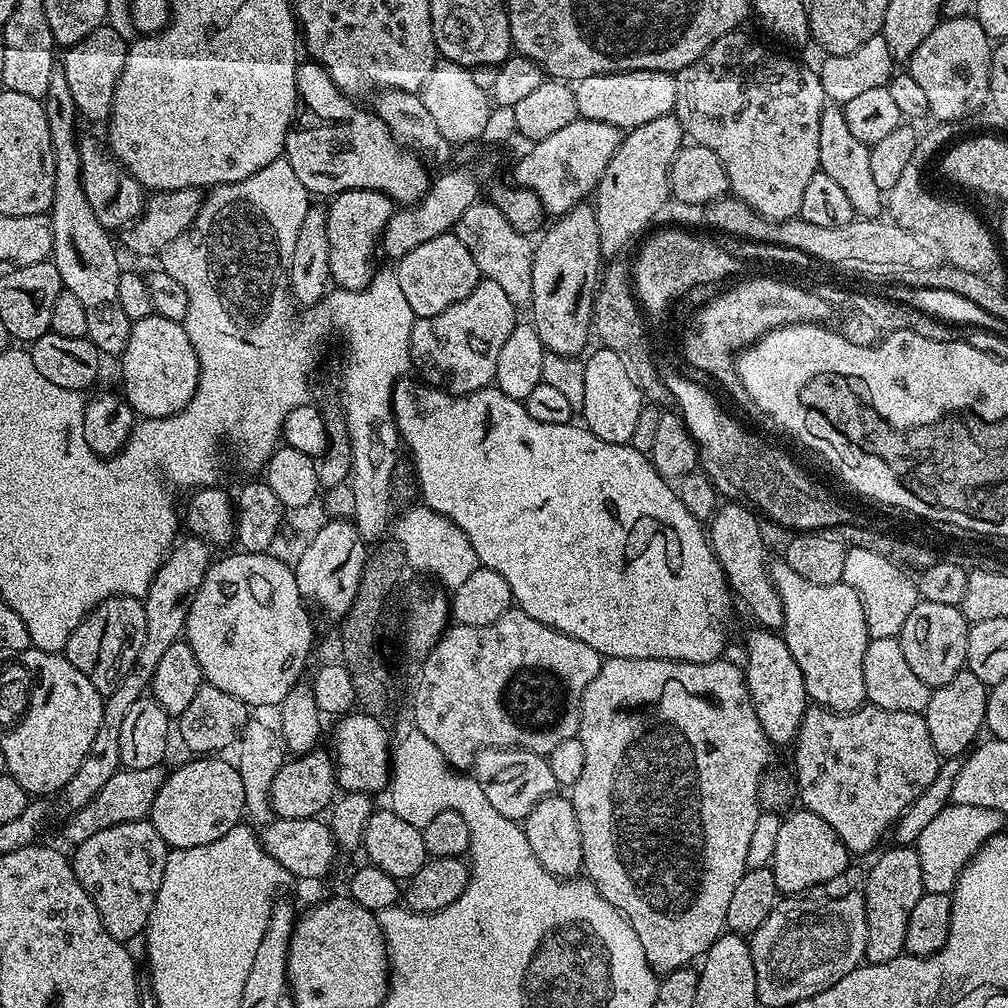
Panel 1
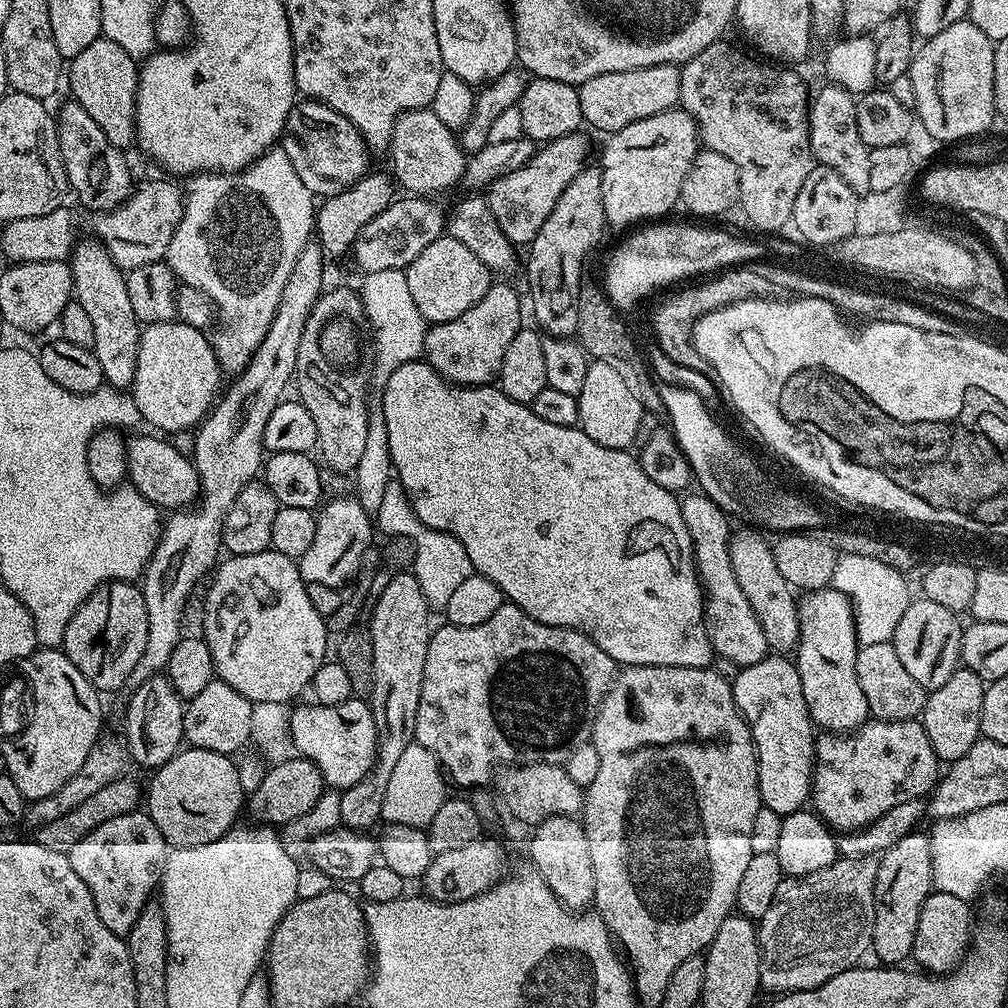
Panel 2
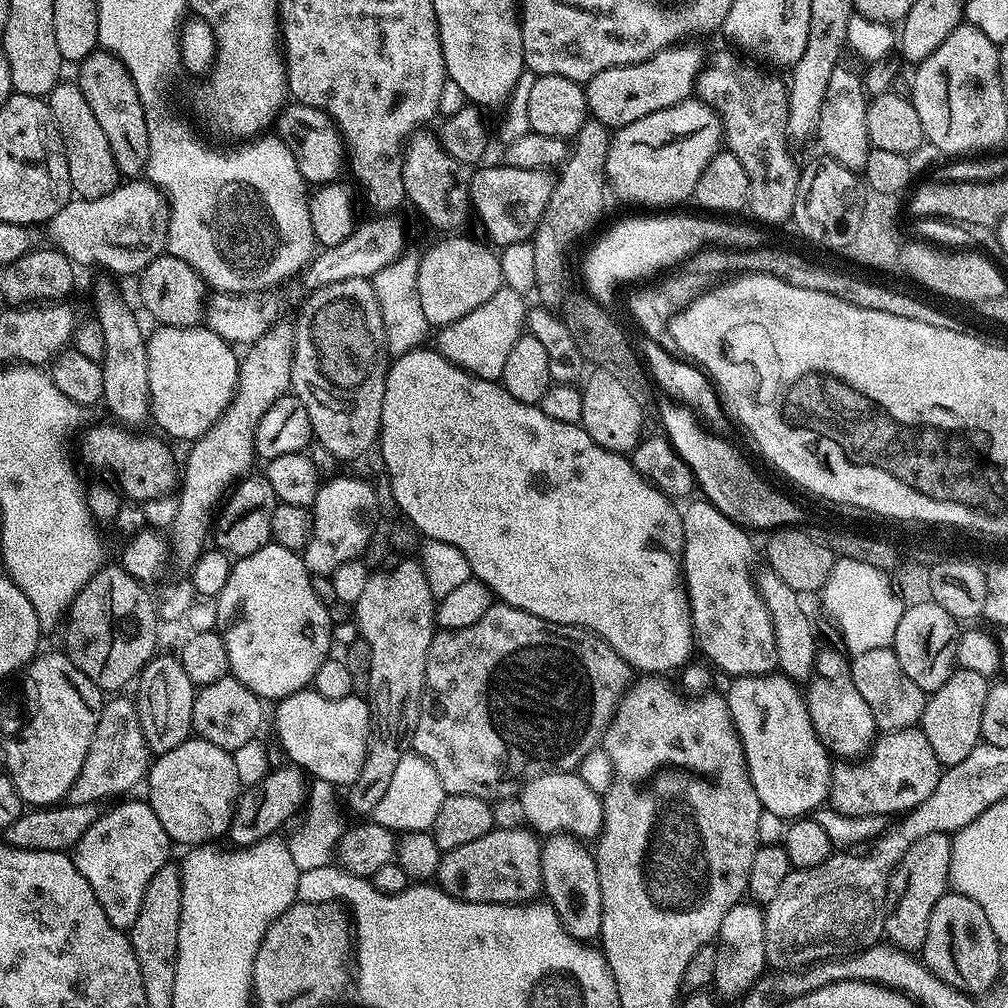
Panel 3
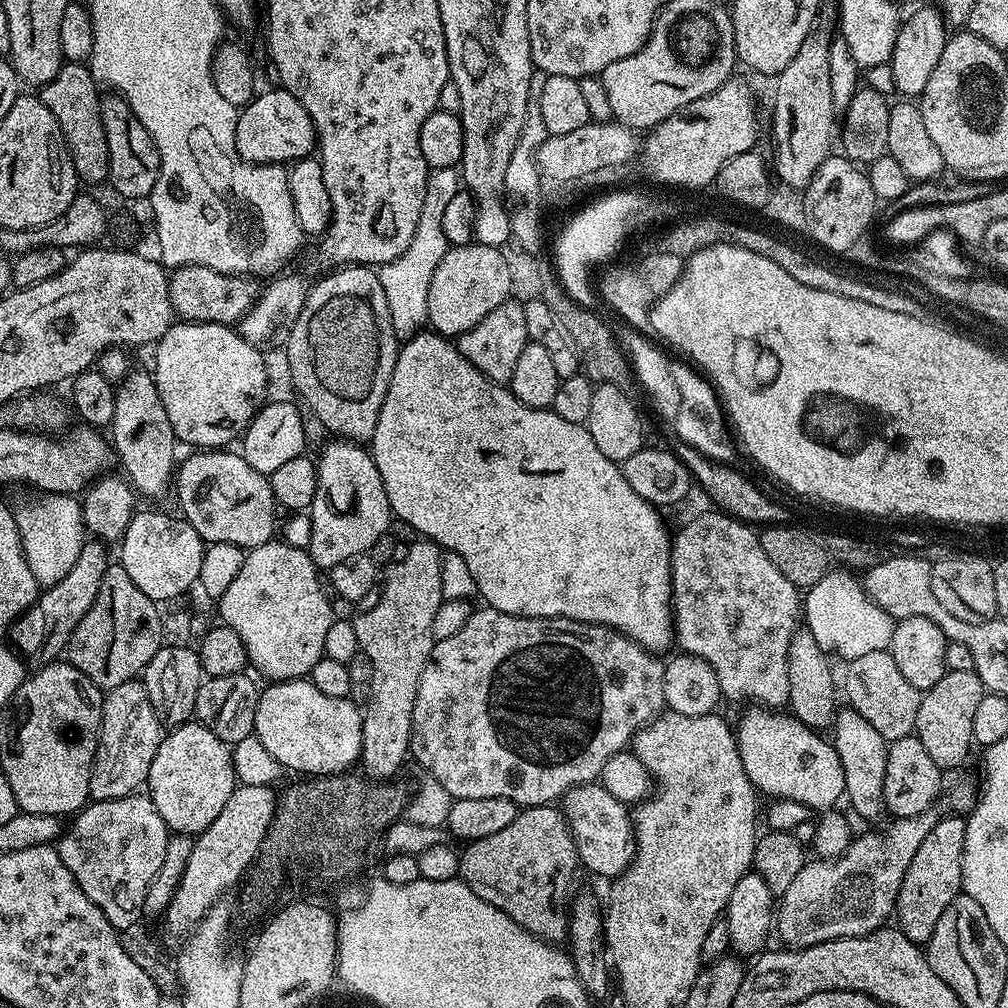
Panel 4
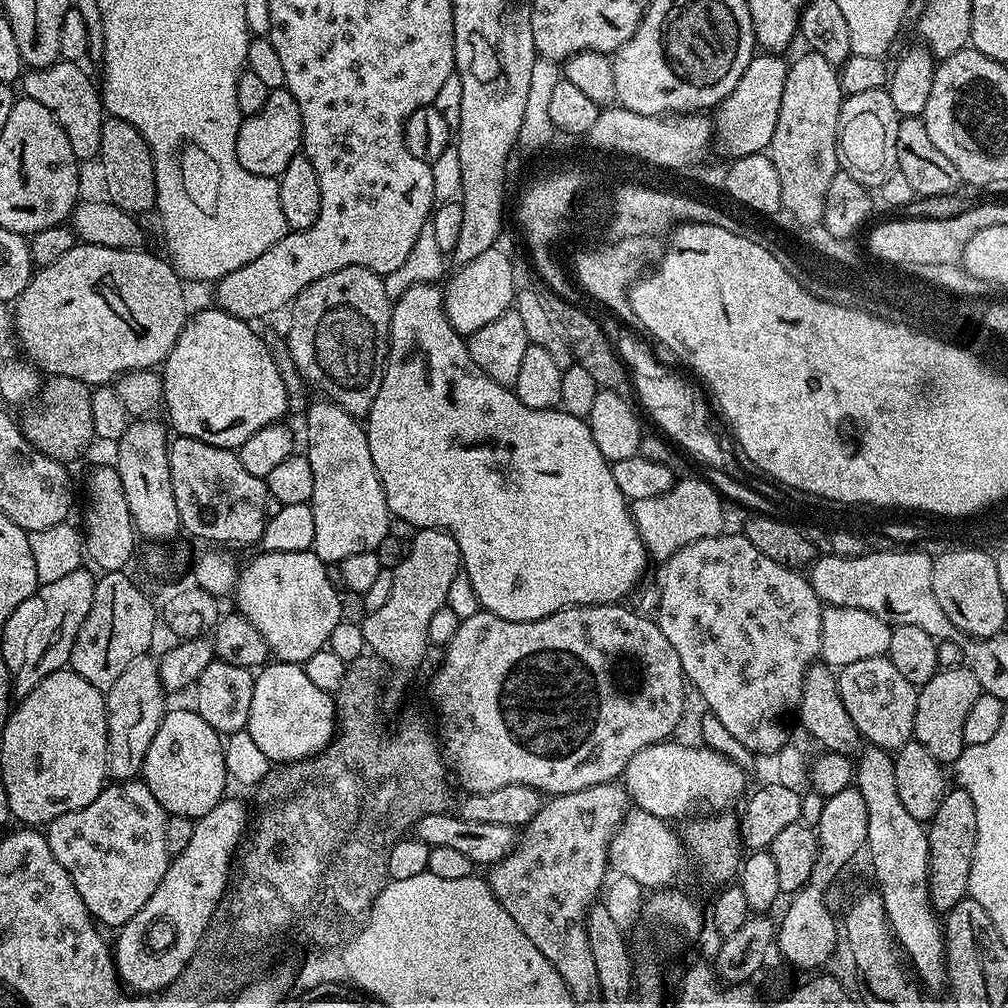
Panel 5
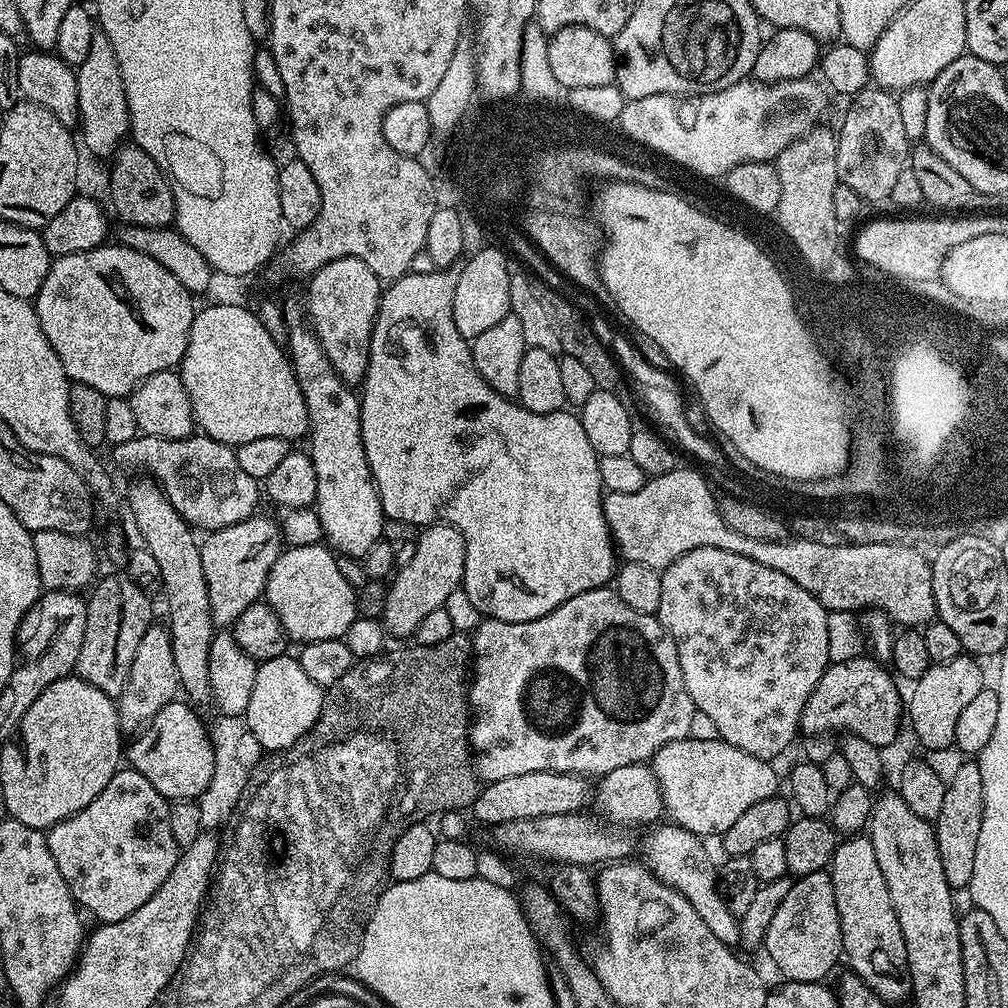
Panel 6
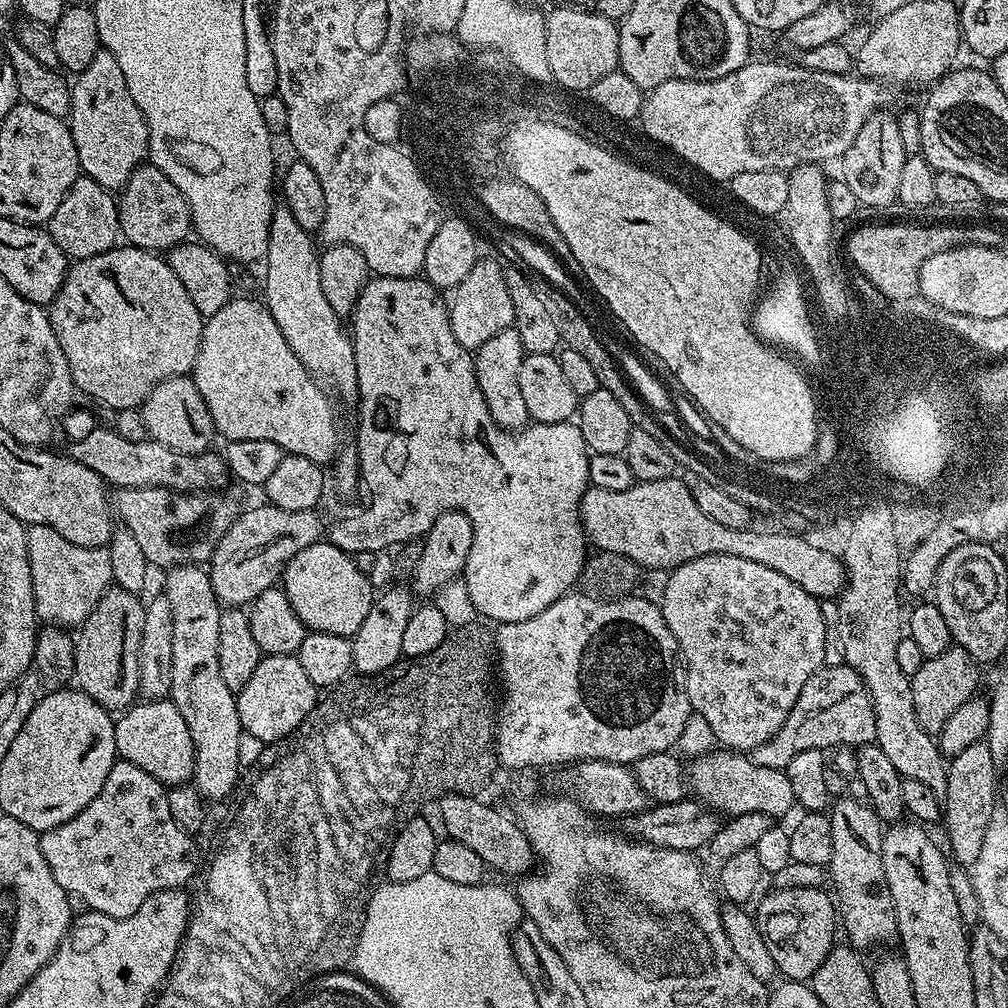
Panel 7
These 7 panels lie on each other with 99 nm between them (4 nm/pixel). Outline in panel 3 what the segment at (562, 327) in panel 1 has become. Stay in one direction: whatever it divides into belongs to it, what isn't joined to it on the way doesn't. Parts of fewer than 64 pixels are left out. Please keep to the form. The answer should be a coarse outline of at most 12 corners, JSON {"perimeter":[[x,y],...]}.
{"perimeter":[[610,129],[574,137],[532,240],[535,291],[564,297],[564,263],[600,220]]}

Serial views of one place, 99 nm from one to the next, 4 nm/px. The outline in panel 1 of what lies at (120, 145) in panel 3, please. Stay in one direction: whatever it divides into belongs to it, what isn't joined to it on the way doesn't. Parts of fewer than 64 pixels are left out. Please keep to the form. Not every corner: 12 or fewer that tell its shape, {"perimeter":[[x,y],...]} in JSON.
{"perimeter":[[111,24],[63,53],[81,117],[107,121],[129,41]]}

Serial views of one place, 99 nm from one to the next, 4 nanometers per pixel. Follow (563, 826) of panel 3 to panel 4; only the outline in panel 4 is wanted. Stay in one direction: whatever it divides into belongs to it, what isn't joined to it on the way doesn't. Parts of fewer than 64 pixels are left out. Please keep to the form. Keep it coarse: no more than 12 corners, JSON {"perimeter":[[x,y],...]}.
{"perimeter":[[599,782],[562,797],[581,865],[621,876],[636,853],[629,805]]}

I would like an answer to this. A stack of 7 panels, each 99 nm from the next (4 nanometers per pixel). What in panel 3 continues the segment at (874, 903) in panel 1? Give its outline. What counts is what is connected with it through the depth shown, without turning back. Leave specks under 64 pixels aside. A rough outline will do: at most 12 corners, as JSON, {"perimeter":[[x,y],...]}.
{"perimeter":[[952,836],[918,838],[892,871],[887,939],[919,953],[949,891]]}

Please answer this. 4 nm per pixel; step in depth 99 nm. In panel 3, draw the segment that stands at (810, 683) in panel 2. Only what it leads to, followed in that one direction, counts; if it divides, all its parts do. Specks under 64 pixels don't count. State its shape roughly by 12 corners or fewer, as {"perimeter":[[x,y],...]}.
{"perimeter":[[817,655],[806,699],[833,757],[877,739],[849,657]]}

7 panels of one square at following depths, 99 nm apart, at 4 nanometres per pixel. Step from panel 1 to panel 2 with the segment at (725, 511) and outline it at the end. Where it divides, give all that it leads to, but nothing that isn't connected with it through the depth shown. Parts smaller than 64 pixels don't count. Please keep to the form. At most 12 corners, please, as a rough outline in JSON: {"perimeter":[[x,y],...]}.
{"perimeter":[[752,526],[730,536],[734,578],[769,649],[795,653],[797,593]]}

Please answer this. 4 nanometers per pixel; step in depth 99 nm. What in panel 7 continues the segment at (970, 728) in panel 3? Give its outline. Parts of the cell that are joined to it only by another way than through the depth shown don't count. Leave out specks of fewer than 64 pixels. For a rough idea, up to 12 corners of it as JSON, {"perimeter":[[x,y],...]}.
{"perimeter":[[955,646],[910,679],[922,730],[938,734],[977,695],[981,665]]}

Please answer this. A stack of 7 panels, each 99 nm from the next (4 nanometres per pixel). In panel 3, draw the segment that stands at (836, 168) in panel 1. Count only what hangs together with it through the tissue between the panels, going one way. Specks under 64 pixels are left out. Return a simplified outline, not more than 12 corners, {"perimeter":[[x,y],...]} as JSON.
{"perimeter":[[836,65],[815,137],[863,169],[871,149],[863,77]]}

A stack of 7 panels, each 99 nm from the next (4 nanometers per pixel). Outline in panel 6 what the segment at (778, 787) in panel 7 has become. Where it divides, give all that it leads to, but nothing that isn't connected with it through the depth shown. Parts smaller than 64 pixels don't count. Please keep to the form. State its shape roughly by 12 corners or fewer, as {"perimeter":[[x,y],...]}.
{"perimeter":[[719,738],[652,755],[664,811],[723,837],[777,795],[776,772]]}

